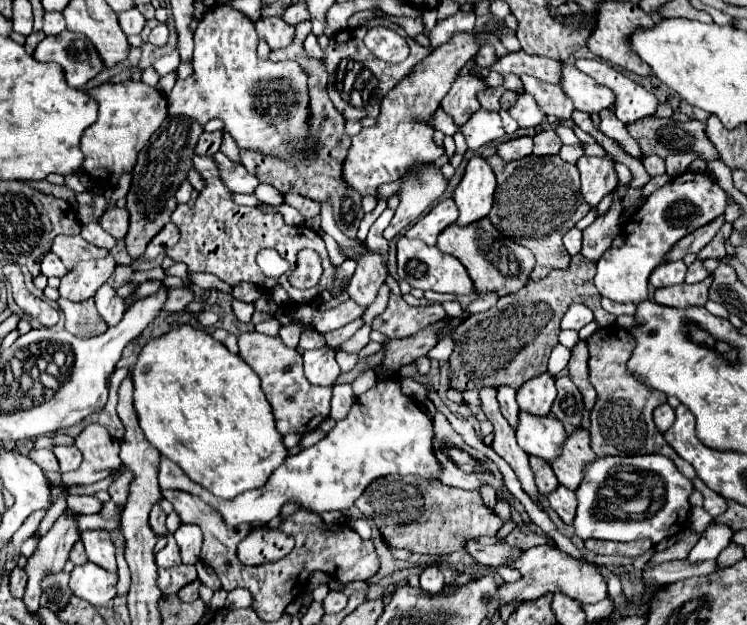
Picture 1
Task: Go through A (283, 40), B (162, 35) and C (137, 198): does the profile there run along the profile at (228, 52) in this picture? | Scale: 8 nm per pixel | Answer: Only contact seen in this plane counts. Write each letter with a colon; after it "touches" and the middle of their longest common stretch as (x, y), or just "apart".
A: touches (256, 30)
B: apart
C: touches (187, 116)

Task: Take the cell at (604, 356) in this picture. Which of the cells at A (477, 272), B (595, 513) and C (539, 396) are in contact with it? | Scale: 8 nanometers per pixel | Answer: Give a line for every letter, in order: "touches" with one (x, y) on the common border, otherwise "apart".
A: apart
B: touches (628, 454)
C: apart

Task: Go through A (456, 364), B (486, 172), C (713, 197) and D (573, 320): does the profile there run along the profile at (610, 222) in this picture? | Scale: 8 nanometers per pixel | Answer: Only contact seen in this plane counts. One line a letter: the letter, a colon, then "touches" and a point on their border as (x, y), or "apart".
A: touches (587, 257)
B: apart
C: touches (604, 253)
D: apart

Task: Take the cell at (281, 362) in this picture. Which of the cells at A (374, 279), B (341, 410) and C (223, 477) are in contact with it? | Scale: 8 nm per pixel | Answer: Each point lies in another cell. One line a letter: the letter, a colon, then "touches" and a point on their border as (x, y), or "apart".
A: apart
B: touches (330, 401)
C: touches (263, 392)

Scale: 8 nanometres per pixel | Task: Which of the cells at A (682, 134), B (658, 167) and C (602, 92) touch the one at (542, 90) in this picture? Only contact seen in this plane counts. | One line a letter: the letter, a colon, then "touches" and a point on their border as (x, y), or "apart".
A: apart
B: apart
C: touches (567, 95)

